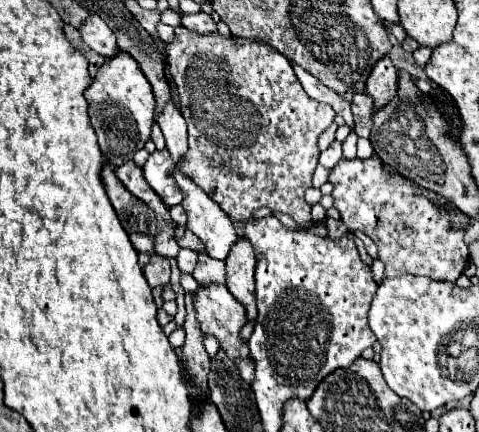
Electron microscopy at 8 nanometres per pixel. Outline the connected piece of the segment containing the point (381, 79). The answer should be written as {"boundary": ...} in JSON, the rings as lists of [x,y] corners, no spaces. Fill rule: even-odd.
{"boundary":[[[385,56],[375,64],[373,72],[367,78],[367,94],[375,100],[375,108],[381,108],[393,100],[395,92],[397,92],[397,68],[393,66],[391,58]]]}

